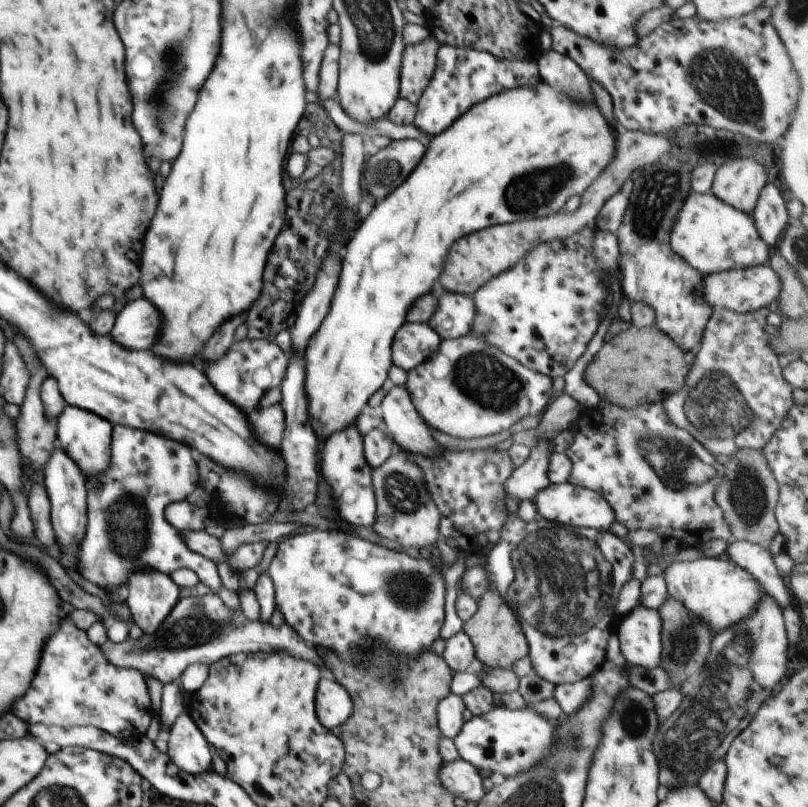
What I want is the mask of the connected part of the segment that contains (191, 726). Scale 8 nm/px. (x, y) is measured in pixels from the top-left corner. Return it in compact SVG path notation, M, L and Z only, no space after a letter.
M185 712L180 714L169 731L168 752L167 756L187 774L192 776L198 776L198 774L204 774L204 772L210 772L213 770L213 758L214 753L211 747L208 745L206 738L202 732L198 729L196 723L193 722L193 715Z

